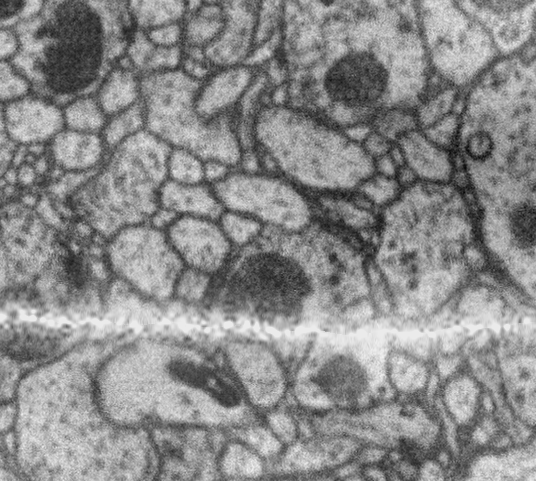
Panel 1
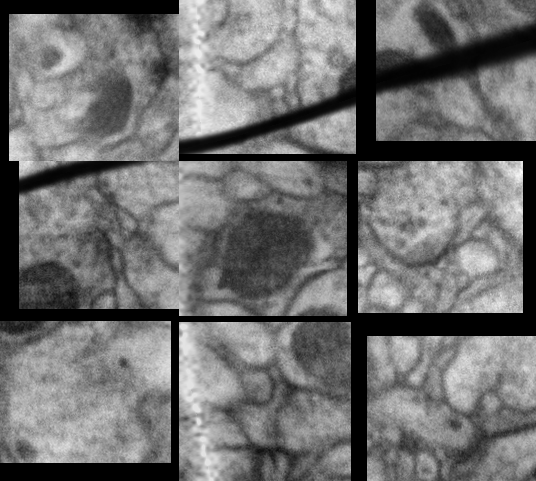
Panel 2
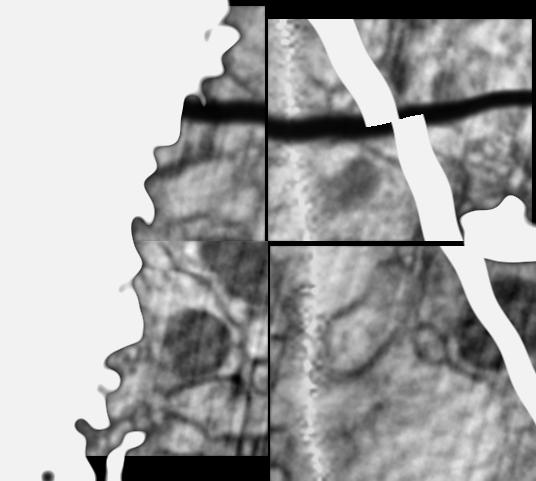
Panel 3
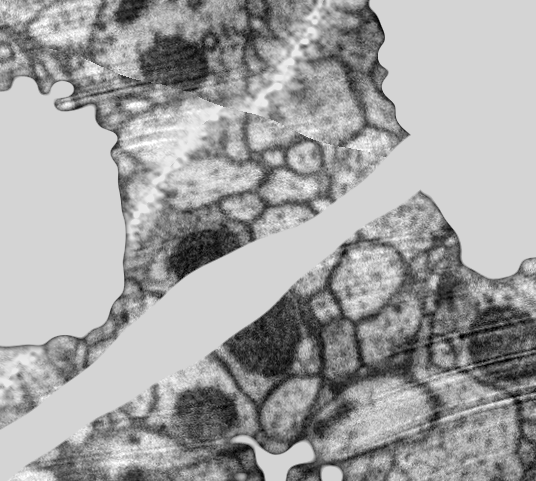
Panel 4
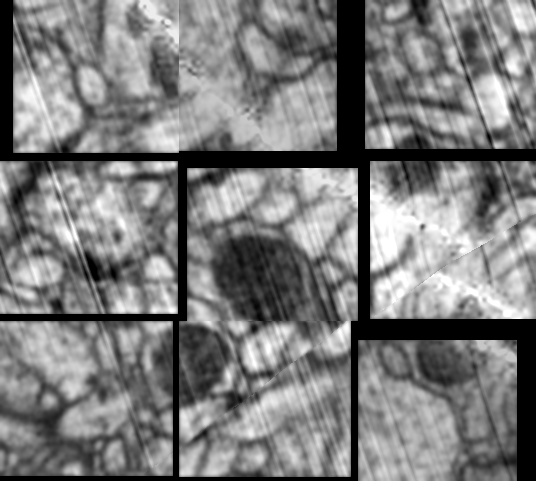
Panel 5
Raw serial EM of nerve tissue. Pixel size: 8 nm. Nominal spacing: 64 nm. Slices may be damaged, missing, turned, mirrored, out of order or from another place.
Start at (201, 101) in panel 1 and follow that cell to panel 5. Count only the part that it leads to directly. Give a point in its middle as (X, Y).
(262, 57)

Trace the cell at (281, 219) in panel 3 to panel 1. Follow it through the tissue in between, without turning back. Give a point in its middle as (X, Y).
(201, 243)

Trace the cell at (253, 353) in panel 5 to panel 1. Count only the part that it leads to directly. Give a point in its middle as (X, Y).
(266, 381)

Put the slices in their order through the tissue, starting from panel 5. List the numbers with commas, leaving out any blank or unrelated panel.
5, 3, 2, 4, 1

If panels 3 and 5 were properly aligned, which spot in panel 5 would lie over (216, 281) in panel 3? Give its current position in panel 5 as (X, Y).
(232, 306)

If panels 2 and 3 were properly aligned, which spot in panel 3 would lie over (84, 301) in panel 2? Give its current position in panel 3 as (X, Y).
(454, 332)

